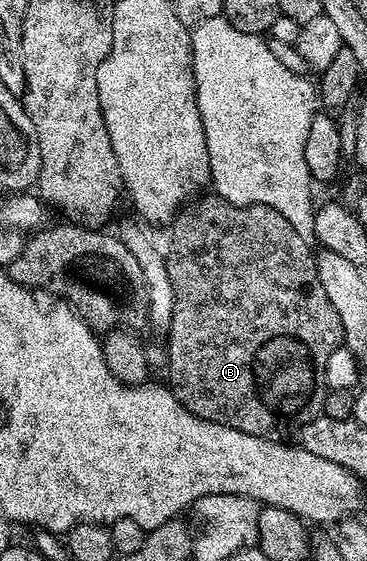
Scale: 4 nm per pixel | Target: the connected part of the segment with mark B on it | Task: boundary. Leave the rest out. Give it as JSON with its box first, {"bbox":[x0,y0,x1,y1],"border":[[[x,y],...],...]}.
{"bbox":[164,194,343,438],"border":[[[217,194],[206,195],[199,195],[189,201],[174,217],[168,228],[170,245],[164,248],[168,278],[172,278],[172,290],[174,291],[172,318],[168,325],[170,337],[164,340],[165,367],[168,371],[170,370],[168,387],[188,411],[196,414],[196,418],[232,426],[232,430],[240,430],[244,434],[274,438],[282,434],[278,432],[284,431],[285,428],[295,427],[294,429],[297,429],[299,426],[307,424],[323,411],[328,391],[326,363],[330,355],[343,343],[340,316],[336,312],[335,306],[332,306],[327,295],[324,294],[324,287],[320,284],[320,278],[317,277],[316,256],[313,251],[310,253],[311,241],[303,233],[298,232],[296,226],[292,226],[292,222],[288,222],[288,218],[284,218],[284,214],[280,214],[280,210],[272,210],[272,206],[263,204],[249,204],[238,208]]]}

